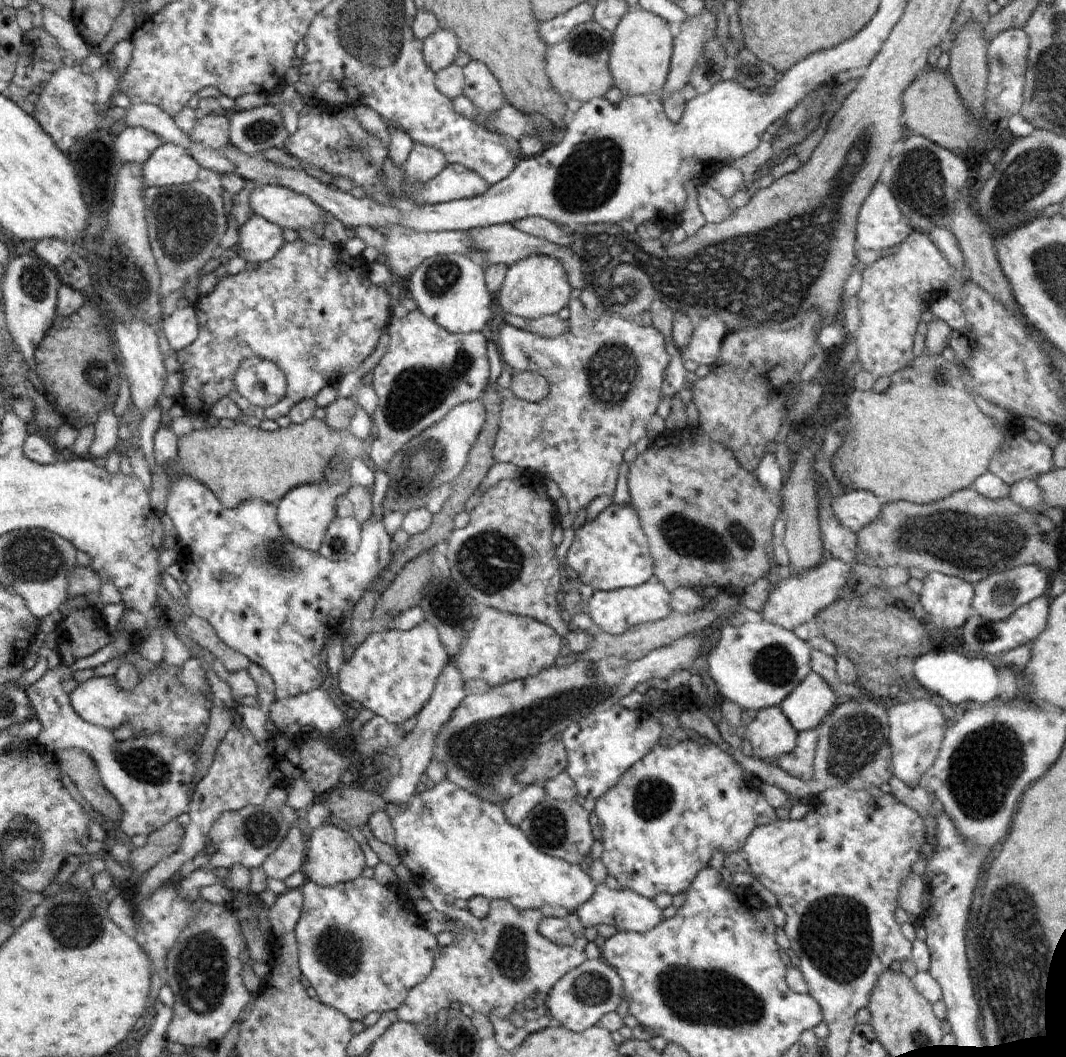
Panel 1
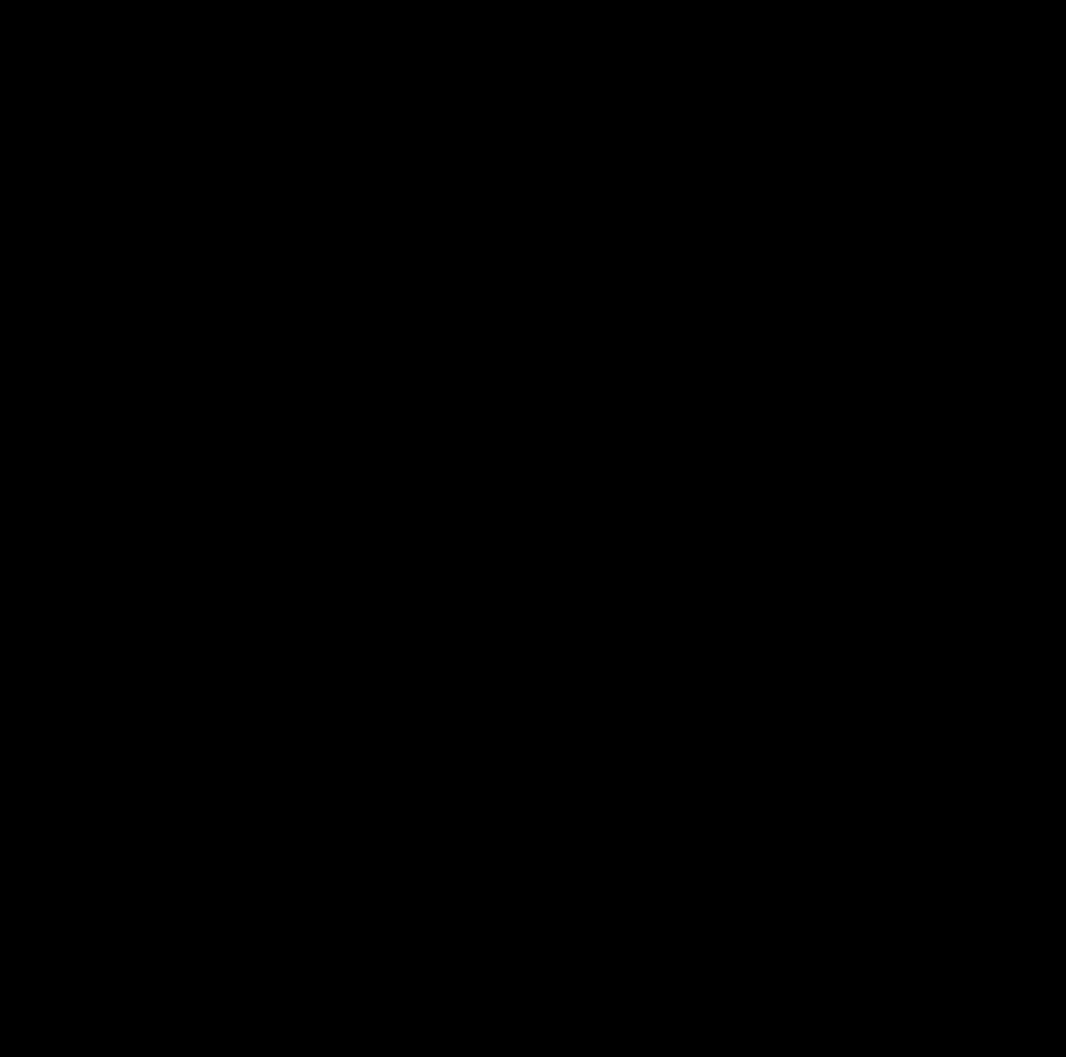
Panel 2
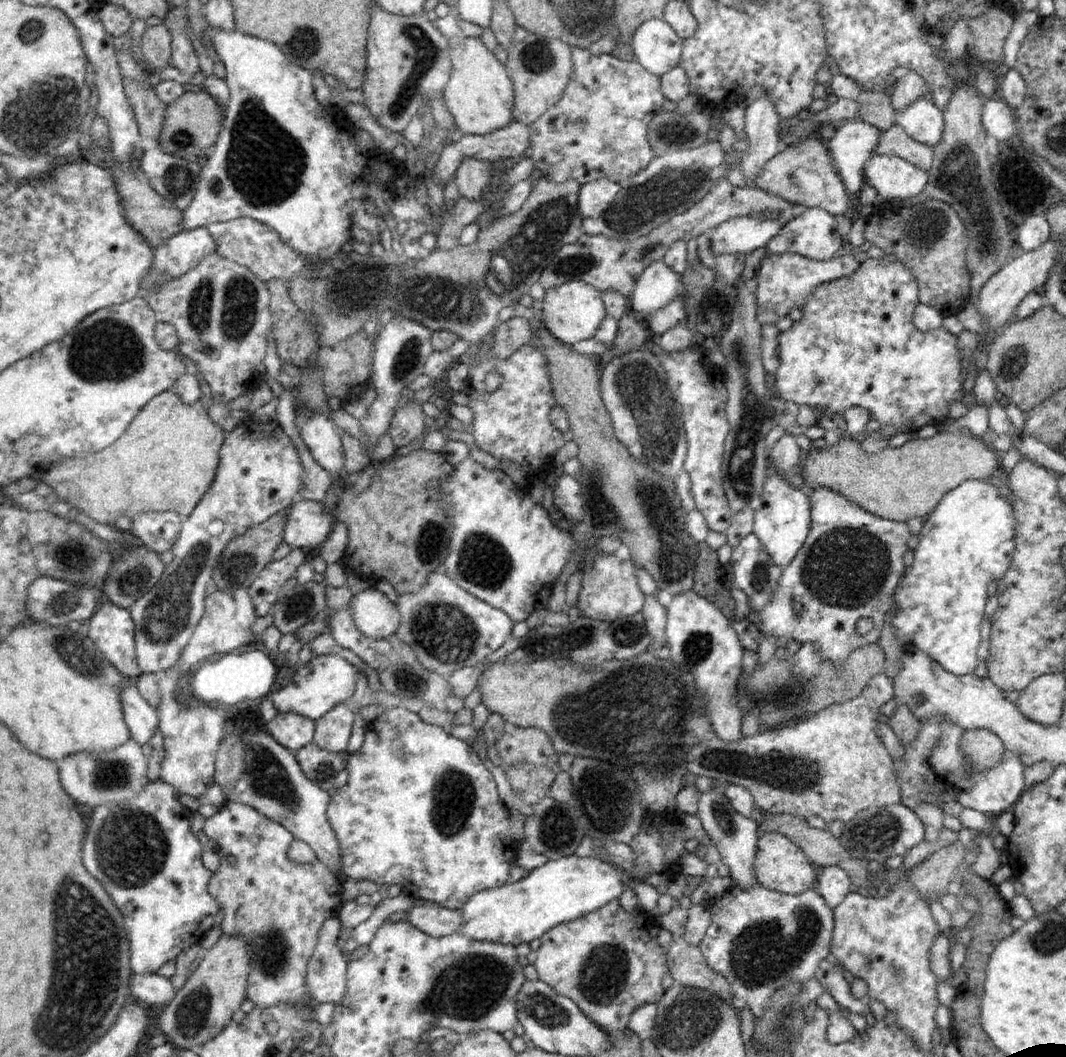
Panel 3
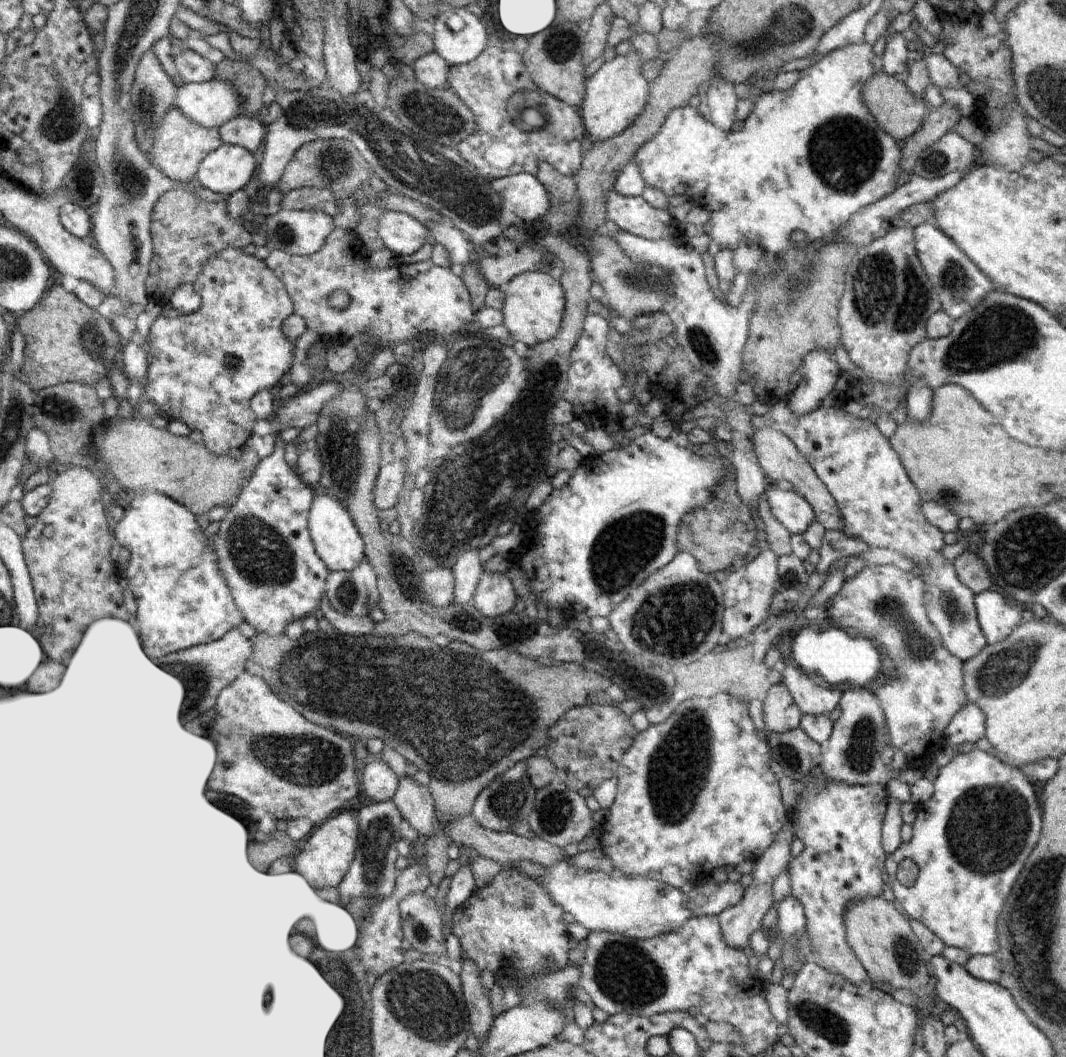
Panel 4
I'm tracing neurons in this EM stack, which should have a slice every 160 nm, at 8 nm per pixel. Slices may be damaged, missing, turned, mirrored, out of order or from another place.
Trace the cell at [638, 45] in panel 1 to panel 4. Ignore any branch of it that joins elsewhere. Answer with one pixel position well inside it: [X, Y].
[617, 95]

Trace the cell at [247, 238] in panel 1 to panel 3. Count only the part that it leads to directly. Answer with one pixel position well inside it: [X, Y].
[813, 234]

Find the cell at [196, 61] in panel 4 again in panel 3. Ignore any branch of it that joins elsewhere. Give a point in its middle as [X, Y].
[902, 92]

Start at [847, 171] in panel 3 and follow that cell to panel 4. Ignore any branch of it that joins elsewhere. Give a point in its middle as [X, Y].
[243, 131]

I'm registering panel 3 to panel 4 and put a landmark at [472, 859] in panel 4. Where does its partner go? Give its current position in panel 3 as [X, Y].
[640, 870]

